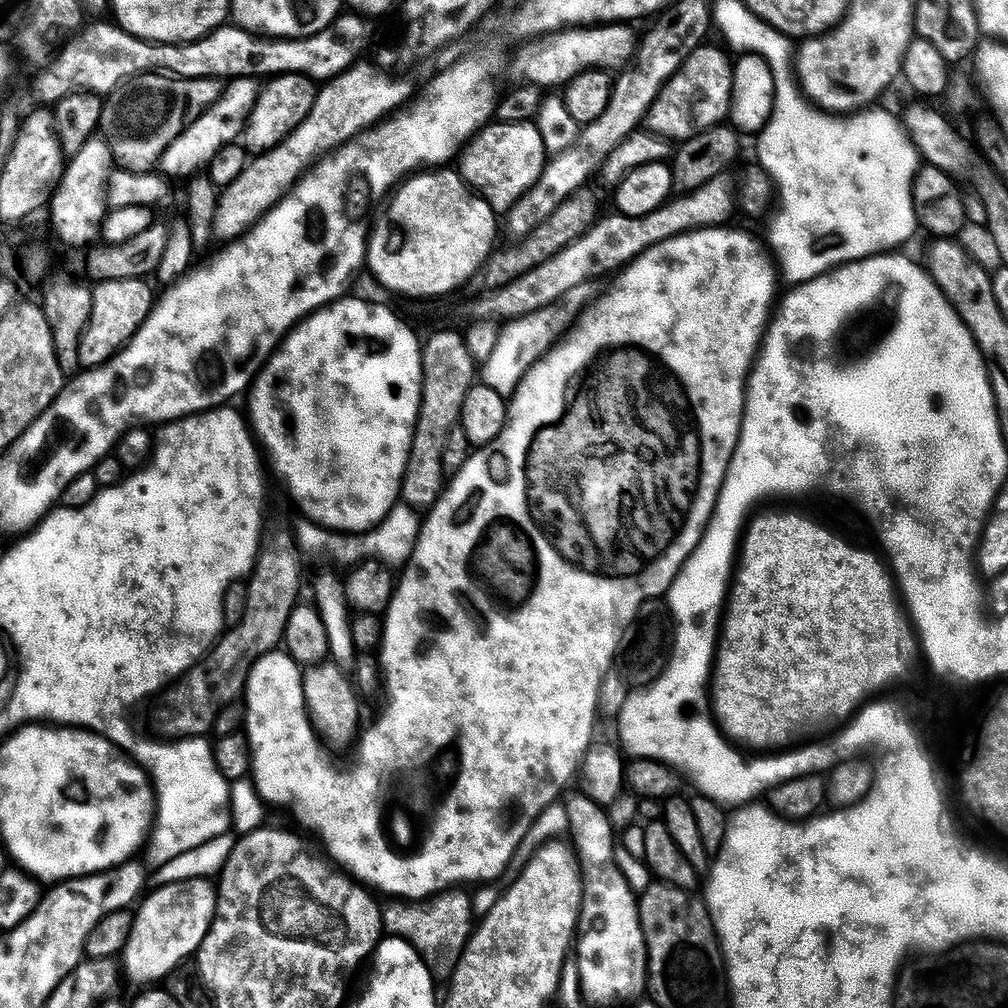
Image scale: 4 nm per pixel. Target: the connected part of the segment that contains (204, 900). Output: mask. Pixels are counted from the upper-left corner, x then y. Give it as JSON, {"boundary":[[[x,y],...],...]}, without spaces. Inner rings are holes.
{"boundary":[[[211,879],[180,881],[149,891],[148,901],[146,896],[139,905],[140,913],[135,913],[130,938],[122,953],[127,979],[129,976],[134,983],[144,984],[140,986],[156,986],[159,980],[167,981],[168,975],[183,965],[180,964],[183,960],[191,961],[216,919],[217,895],[217,885]]]}

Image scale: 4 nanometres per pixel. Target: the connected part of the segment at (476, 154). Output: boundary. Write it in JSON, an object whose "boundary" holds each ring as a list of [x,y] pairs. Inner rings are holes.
{"boundary":[[[492,122],[481,128],[464,145],[458,160],[458,171],[464,183],[475,195],[486,201],[493,212],[507,214],[539,182],[546,167],[544,159],[546,159],[546,153],[542,134],[535,123]]]}

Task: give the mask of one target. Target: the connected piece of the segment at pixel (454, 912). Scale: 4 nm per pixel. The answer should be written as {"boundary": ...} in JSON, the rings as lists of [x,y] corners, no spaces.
{"boundary":[[[449,890],[433,896],[431,900],[392,902],[389,908],[383,909],[385,929],[412,945],[437,977],[447,977],[455,972],[456,964],[468,944],[470,929],[473,927],[472,900],[464,892],[467,891]]]}

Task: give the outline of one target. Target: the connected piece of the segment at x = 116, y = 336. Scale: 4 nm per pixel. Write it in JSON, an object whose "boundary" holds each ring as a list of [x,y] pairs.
{"boundary":[[[135,278],[120,281],[102,281],[92,288],[92,313],[80,343],[80,367],[84,370],[101,368],[112,357],[127,348],[136,337],[136,332],[146,322],[152,312],[154,292],[144,281]]]}

